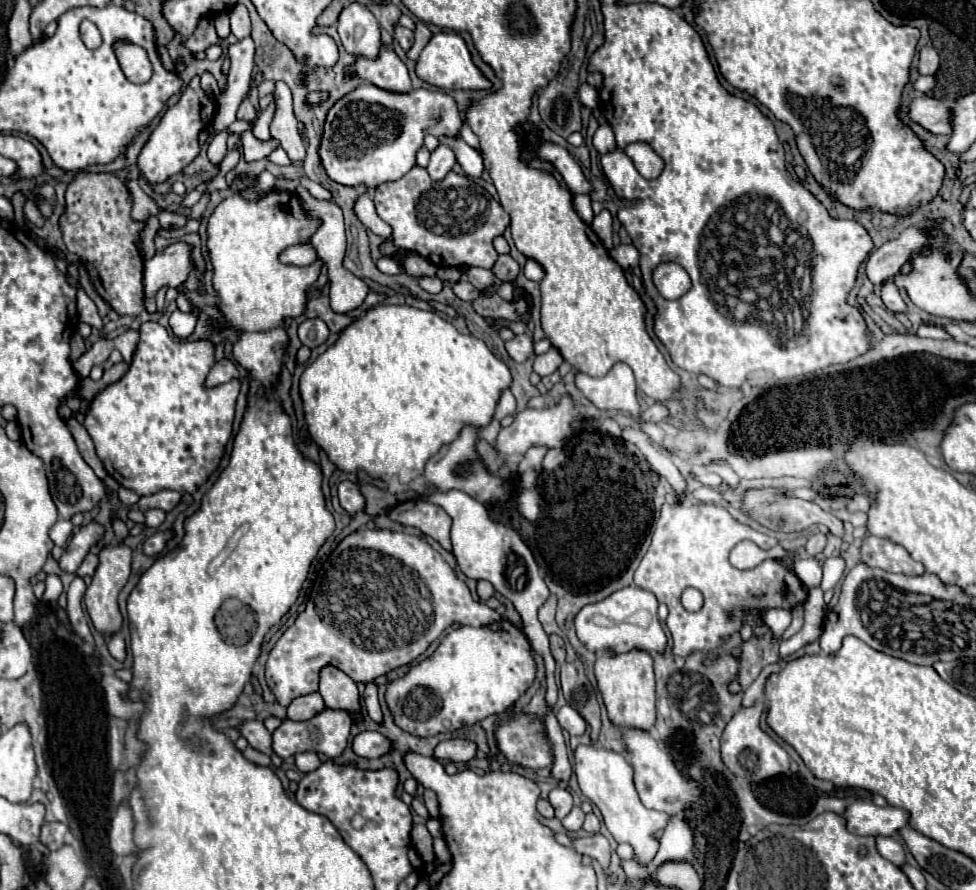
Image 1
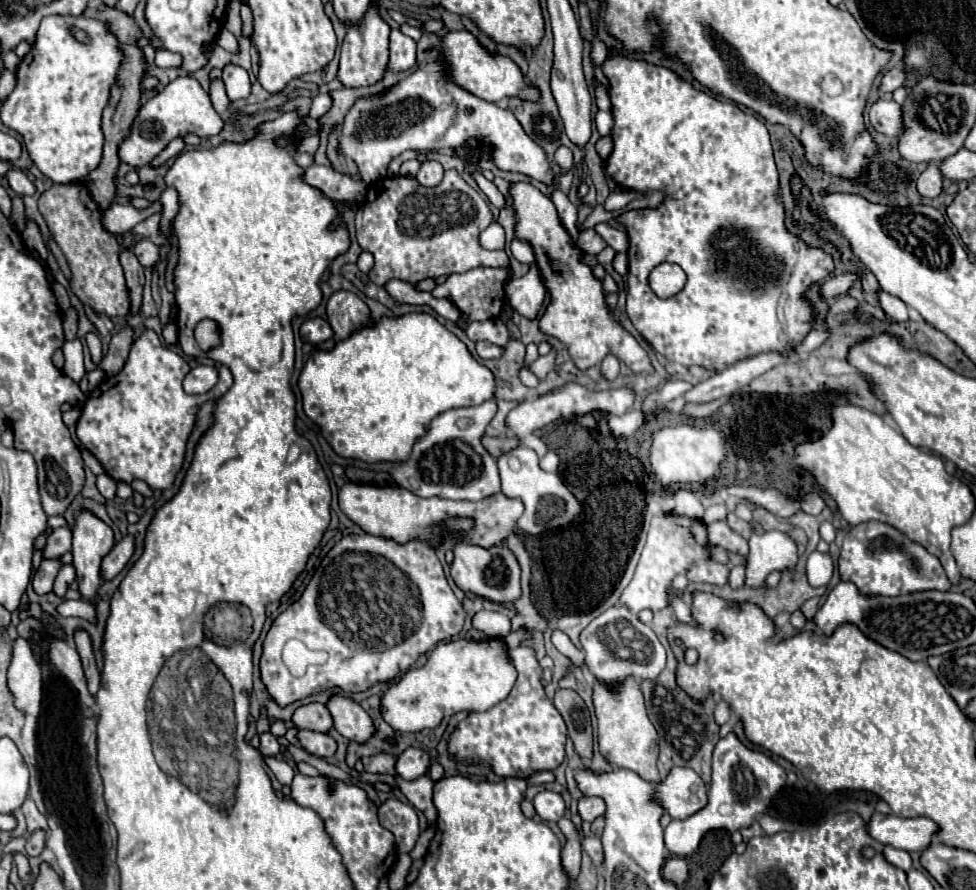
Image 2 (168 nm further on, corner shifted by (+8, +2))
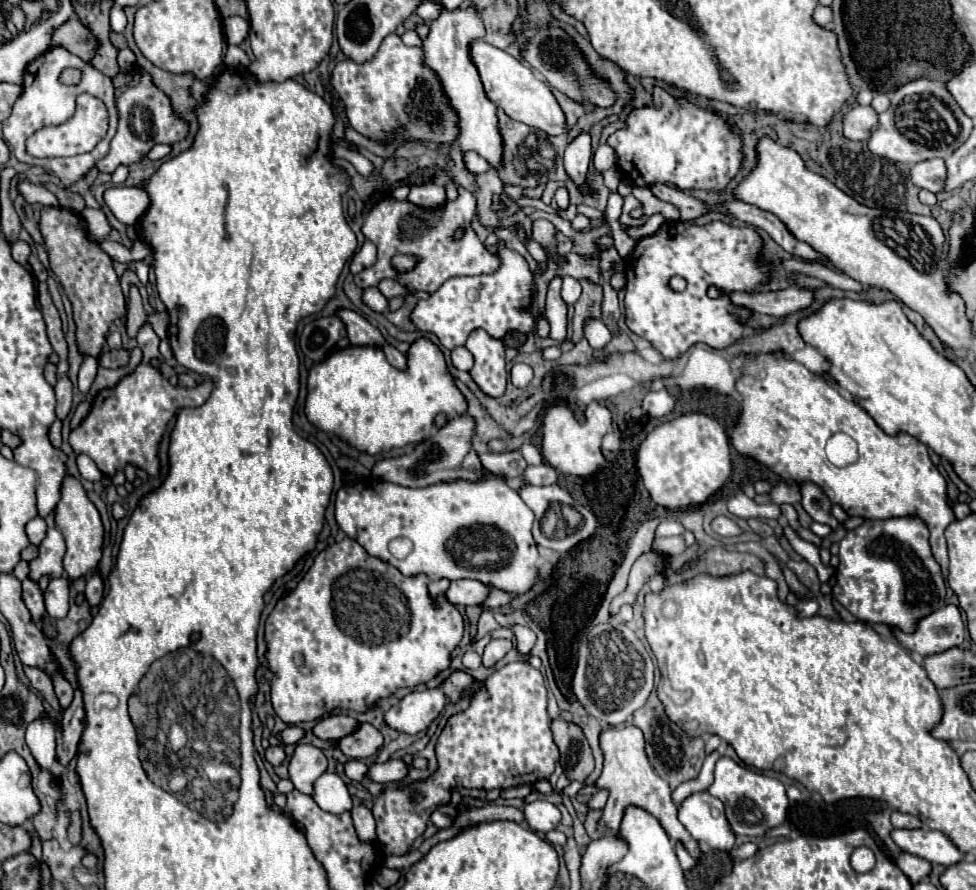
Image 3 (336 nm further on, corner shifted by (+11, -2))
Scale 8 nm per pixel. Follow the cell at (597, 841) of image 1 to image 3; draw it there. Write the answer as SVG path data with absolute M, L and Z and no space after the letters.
M630 722L622 724L622 726L610 726L608 730L602 730L602 734L600 734L600 748L602 748L602 754L604 754L604 768L602 768L602 774L600 774L596 784L600 788L606 788L610 792L610 796L608 796L608 802L606 802L606 806L602 810L602 816L598 820L598 832L616 830L620 826L624 808L628 804L634 804L634 806L640 806L640 808L648 810L652 816L656 816L660 820L660 824L664 826L664 830L668 832L668 836L672 840L684 842L688 852L698 858L700 856L698 842L692 840L692 836L688 836L686 828L680 824L680 820L676 816L678 808L670 798L670 788L654 772L654 768L652 768L652 764L650 764L650 760L644 752L644 734L642 734L642 730L634 724L630 724Z

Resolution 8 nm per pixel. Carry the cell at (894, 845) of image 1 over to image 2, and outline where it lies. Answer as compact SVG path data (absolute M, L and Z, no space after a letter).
M885 846L883 854L885 854L887 862L891 862L891 864L895 864L897 868L909 872L909 868L911 868L911 854L909 854L909 852L899 850L899 848L893 848L893 846Z

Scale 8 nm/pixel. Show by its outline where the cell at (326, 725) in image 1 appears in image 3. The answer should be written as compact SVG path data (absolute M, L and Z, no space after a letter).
M298 744L288 766L294 788L304 794L312 794L312 784L320 774L326 772L326 766L328 762L320 748L312 744Z

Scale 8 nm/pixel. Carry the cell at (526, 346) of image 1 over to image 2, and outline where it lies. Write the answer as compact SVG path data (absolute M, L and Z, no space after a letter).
M477 342L475 352L479 358L489 360L489 358L499 358L503 354L503 348L495 348L495 344L487 344L487 342Z

